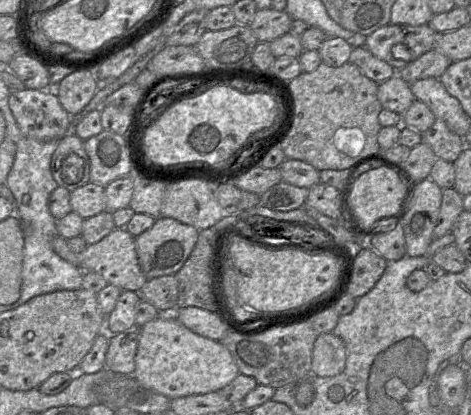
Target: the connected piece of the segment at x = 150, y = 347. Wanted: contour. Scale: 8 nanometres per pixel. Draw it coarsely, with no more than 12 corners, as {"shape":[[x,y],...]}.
{"shape":[[159,314],[138,328],[133,377],[169,399],[239,374],[220,341]]}

